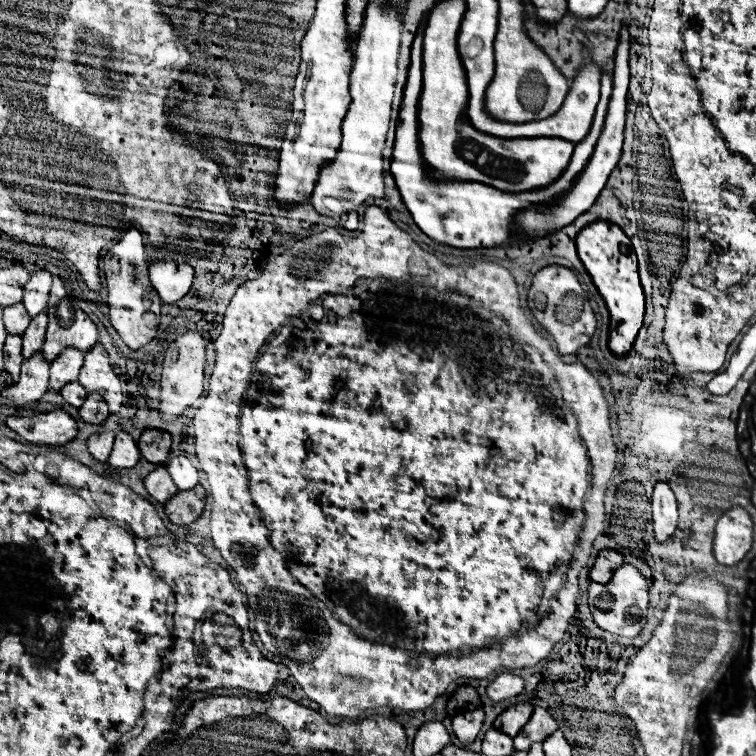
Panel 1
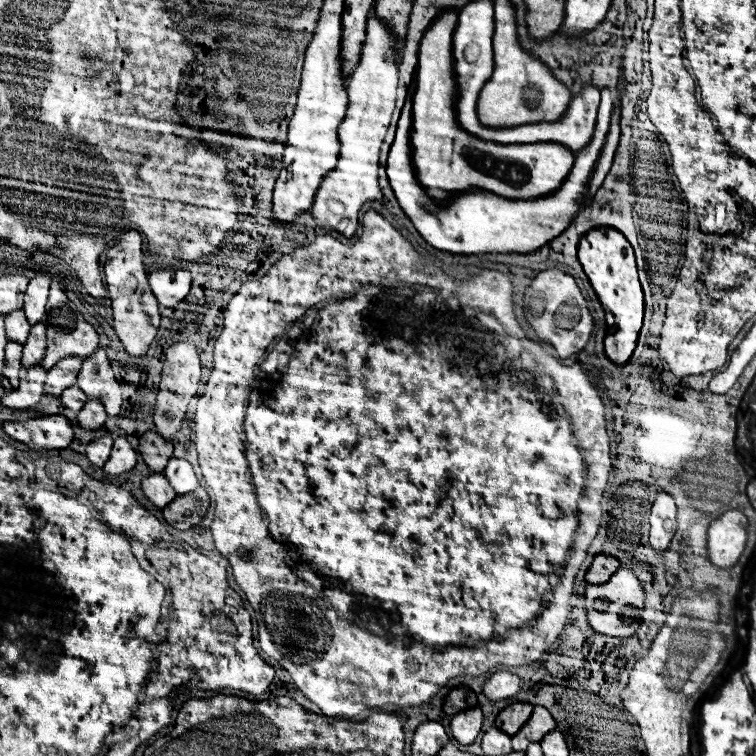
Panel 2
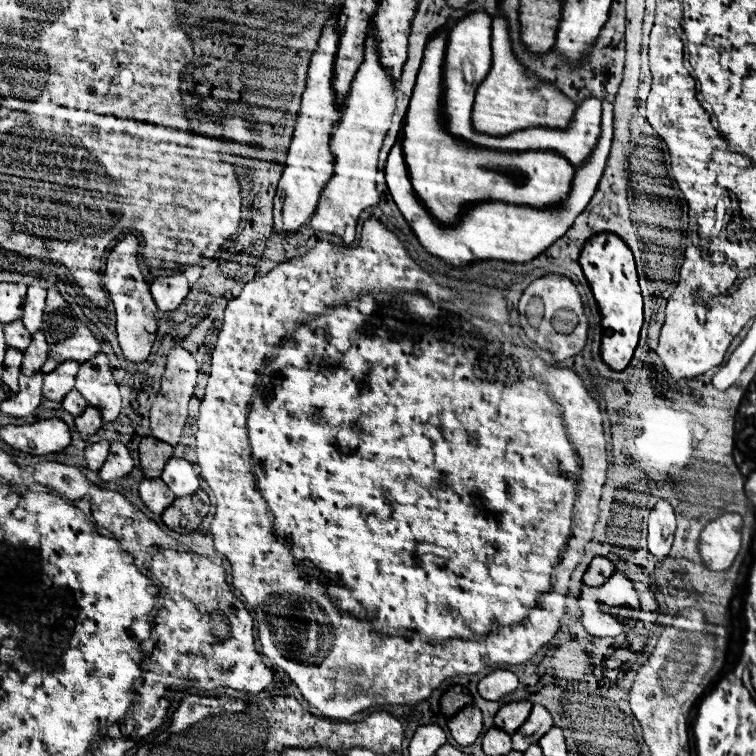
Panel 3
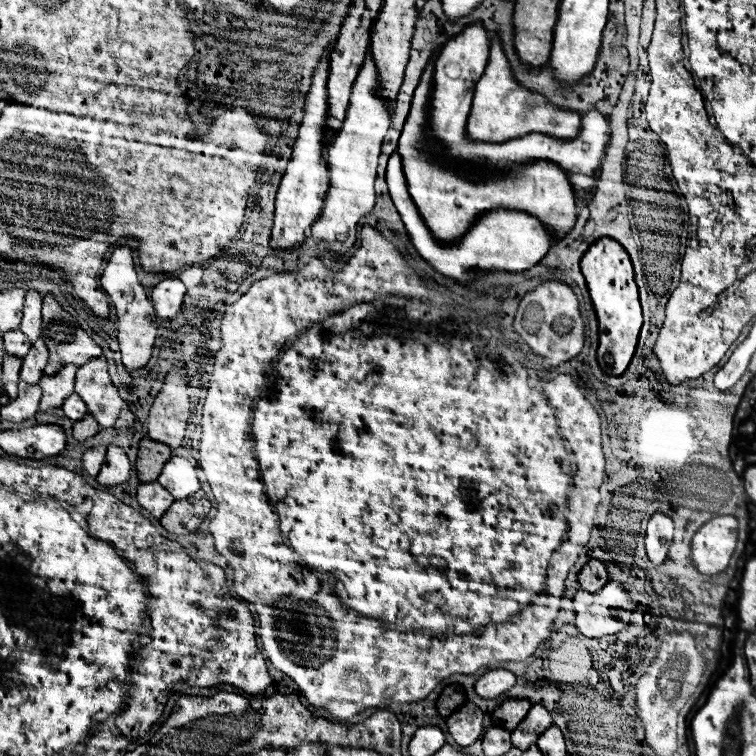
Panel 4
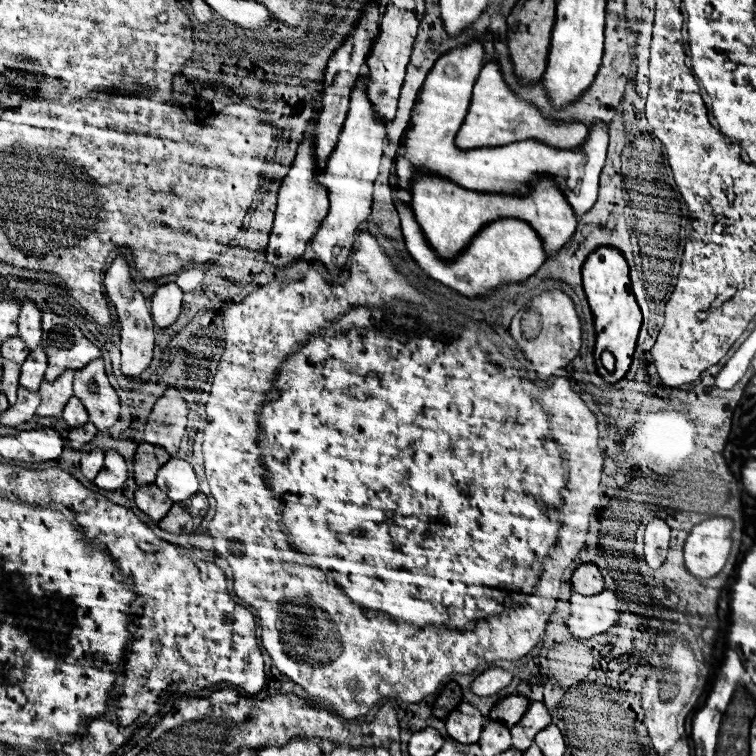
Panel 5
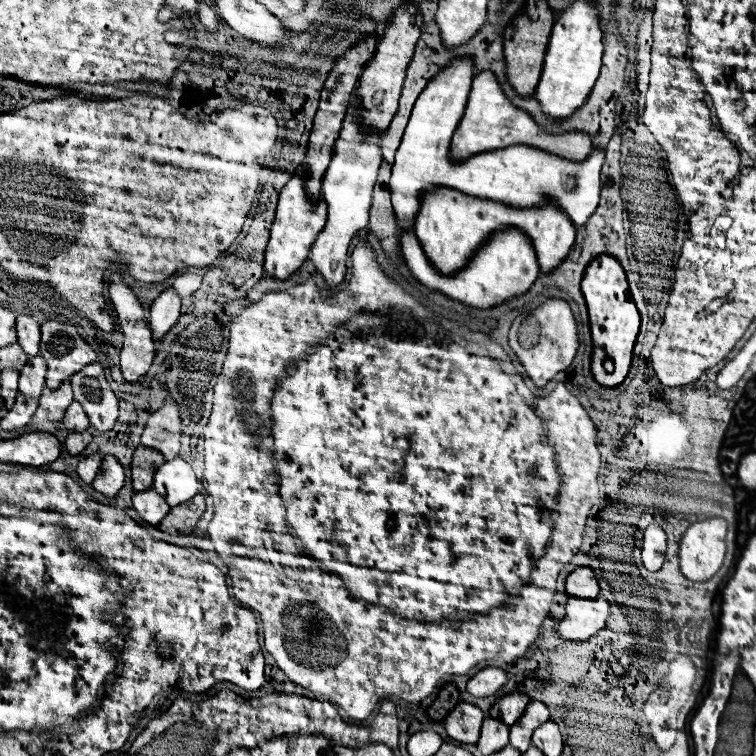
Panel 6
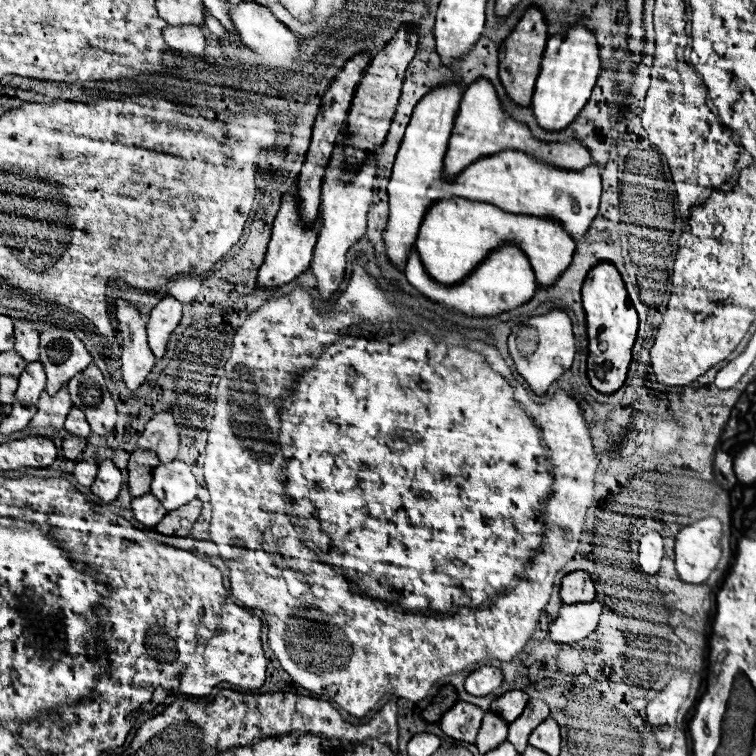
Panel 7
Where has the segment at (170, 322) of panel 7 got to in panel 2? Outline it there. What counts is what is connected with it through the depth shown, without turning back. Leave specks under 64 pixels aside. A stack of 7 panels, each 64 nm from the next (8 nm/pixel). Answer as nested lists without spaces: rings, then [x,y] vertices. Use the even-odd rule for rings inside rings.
[[[152,270],[148,278],[154,296],[164,308],[174,308],[178,302],[182,302],[192,284],[188,270]]]

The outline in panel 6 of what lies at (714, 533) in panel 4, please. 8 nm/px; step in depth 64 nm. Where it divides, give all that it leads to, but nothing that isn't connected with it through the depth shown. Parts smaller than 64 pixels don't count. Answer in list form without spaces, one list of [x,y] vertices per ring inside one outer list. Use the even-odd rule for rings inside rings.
[[[708,518],[692,524],[680,540],[682,574],[694,582],[710,580],[722,566],[726,556],[728,522],[724,518]]]

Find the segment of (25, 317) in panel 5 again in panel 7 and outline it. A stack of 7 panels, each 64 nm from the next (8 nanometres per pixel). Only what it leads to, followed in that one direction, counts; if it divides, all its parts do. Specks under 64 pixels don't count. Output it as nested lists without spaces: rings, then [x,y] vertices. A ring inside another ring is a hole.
[[[14,320],[14,336],[16,336],[14,348],[18,348],[18,354],[26,362],[38,360],[40,334],[32,326],[34,326],[34,322],[30,322],[30,320]]]

